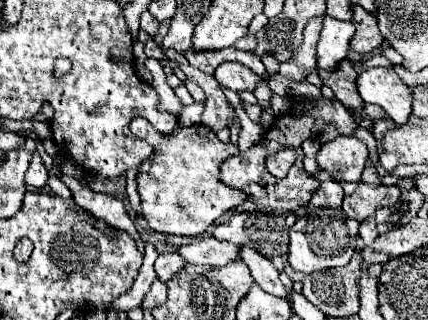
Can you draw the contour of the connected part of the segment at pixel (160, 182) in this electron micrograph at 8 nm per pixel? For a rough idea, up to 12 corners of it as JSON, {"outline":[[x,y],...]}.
{"outline":[[209,127],[165,135],[137,175],[143,217],[169,235],[201,235],[247,193],[219,179],[239,155]]}

